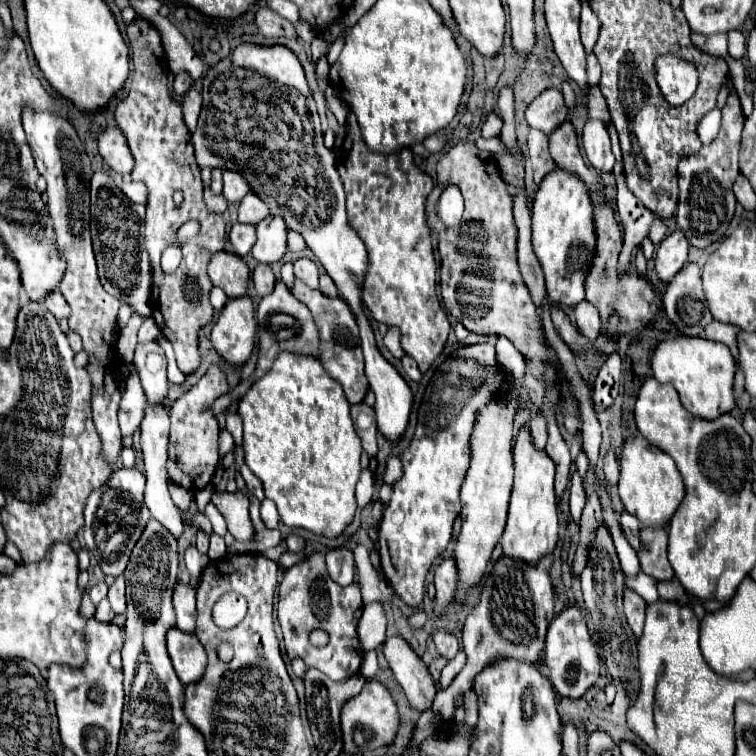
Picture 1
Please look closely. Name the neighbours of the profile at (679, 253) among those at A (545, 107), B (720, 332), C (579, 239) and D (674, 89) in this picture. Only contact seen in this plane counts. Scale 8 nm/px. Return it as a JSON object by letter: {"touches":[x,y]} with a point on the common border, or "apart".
{"A":"apart","B":"apart","C":"apart","D":"apart"}

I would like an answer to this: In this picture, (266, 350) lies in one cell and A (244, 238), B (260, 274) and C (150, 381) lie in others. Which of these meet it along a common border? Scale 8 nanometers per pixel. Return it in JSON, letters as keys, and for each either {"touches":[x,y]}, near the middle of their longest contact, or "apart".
{"A":"apart","B":{"touches":[272,290]},"C":"apart"}

